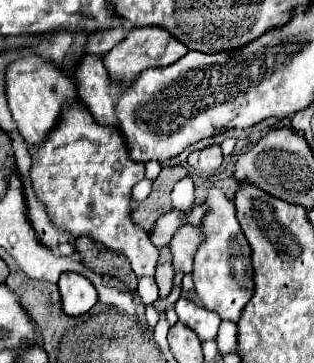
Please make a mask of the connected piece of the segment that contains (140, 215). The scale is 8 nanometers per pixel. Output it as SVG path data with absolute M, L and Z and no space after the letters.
M164 166L160 176L154 180L154 186L152 186L152 192L150 196L140 202L134 212L132 212L132 220L142 226L144 230L150 230L156 222L156 218L162 214L162 212L168 212L172 208L172 202L170 202L170 192L172 192L172 186L184 178L188 172L186 168L182 166Z

